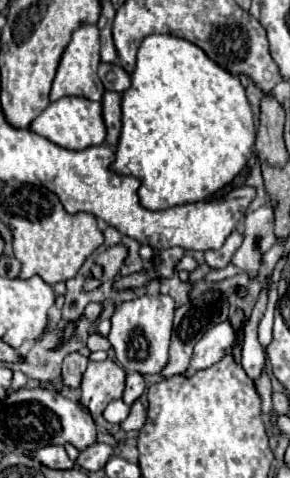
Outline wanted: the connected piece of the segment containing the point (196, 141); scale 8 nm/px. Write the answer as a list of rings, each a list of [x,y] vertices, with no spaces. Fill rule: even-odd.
[[[154,33],[154,35],[148,35],[142,41],[142,45],[138,49],[136,69],[132,73],[132,85],[130,85],[128,91],[122,93],[122,133],[120,133],[120,141],[118,141],[118,147],[116,147],[116,161],[112,163],[110,169],[114,169],[114,173],[132,175],[132,177],[140,179],[142,185],[138,189],[138,195],[140,195],[140,203],[146,209],[164,211],[164,209],[170,209],[170,207],[178,207],[178,205],[186,205],[186,203],[198,203],[198,201],[208,199],[218,189],[228,185],[246,167],[246,163],[250,159],[250,153],[252,153],[252,147],[254,147],[254,141],[256,141],[254,115],[252,115],[252,109],[250,109],[246,91],[244,91],[244,85],[234,73],[230,73],[230,71],[222,69],[220,65],[216,65],[198,45],[194,45],[194,43],[190,43],[190,41],[182,39],[182,37],[156,35]]]

